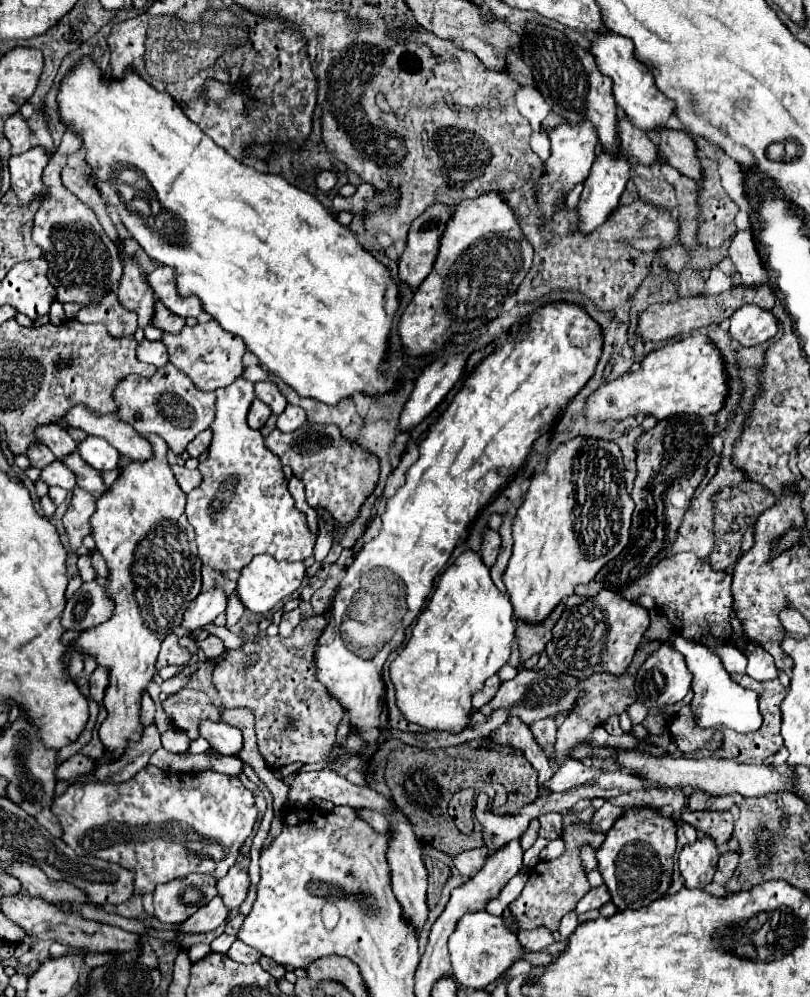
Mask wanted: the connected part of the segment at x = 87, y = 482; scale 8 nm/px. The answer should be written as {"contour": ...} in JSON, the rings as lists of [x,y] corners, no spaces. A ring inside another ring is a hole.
{"contour":[[[77,452],[69,454],[67,458],[63,458],[63,462],[67,462],[67,466],[75,472],[77,486],[81,486],[83,490],[87,490],[87,492],[91,492],[95,496],[101,496],[107,490],[107,486],[103,484],[101,472],[91,468],[91,466],[87,466],[87,462],[83,462]]]}

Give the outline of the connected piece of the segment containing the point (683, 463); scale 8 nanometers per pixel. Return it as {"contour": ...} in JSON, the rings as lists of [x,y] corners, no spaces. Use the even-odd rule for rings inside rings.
{"contour":[[[677,414],[663,418],[663,422],[657,422],[651,430],[639,434],[635,442],[637,478],[631,492],[631,498],[635,502],[631,542],[623,554],[605,564],[589,584],[579,584],[575,588],[575,594],[595,596],[603,588],[623,590],[633,584],[633,580],[647,574],[659,560],[671,554],[681,518],[689,508],[693,492],[707,472],[707,462],[715,454],[711,448],[711,438],[715,432],[715,416],[701,418],[693,414]]]}

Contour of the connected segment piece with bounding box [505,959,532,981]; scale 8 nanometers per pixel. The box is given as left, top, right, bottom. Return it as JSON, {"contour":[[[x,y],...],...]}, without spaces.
{"contour":[[[523,959],[519,960],[507,970],[507,973],[505,974],[507,975],[507,981],[521,974],[529,975],[531,969],[532,965],[529,961]]]}

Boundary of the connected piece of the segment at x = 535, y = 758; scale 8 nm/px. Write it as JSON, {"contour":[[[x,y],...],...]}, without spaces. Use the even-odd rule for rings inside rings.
{"contour":[[[509,718],[505,726],[499,726],[497,730],[493,730],[491,740],[495,744],[507,744],[507,746],[521,750],[523,756],[531,762],[531,766],[535,766],[535,770],[539,774],[539,784],[547,782],[549,776],[553,774],[549,760],[539,752],[539,746],[537,746],[529,726],[523,724],[519,718]]]}

